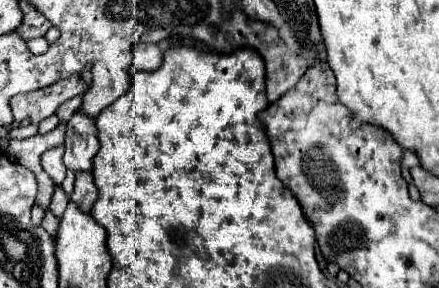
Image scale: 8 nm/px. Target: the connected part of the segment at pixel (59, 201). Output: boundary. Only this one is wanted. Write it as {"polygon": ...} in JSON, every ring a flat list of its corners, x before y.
{"polygon":[[55,186,55,191,51,200,51,207,49,207,49,209,51,209,53,215,59,217,59,221,61,221,61,217,63,217,65,209,67,209,67,203,69,203,69,197,67,197,62,187]]}

